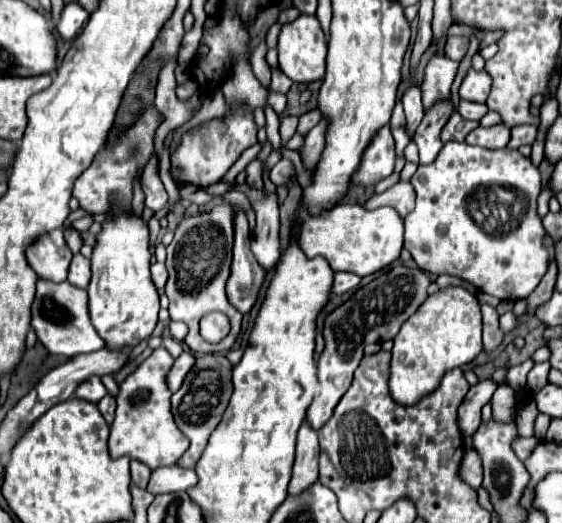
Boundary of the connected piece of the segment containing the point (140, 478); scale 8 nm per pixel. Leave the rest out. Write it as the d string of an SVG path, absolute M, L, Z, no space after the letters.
M132 460L130 462L130 472L132 472L132 482L140 488L146 488L148 484L148 478L150 478L150 468L146 468L144 464L138 464L138 460Z

